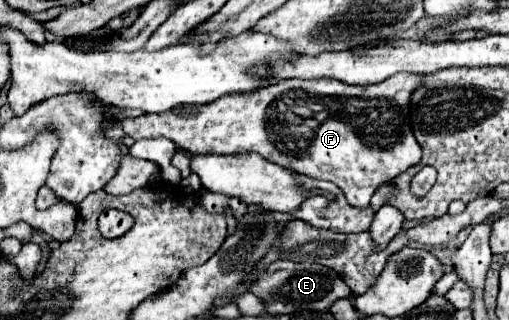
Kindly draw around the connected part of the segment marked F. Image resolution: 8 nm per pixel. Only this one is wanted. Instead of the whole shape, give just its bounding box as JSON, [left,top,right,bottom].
[122,73,422,209]

